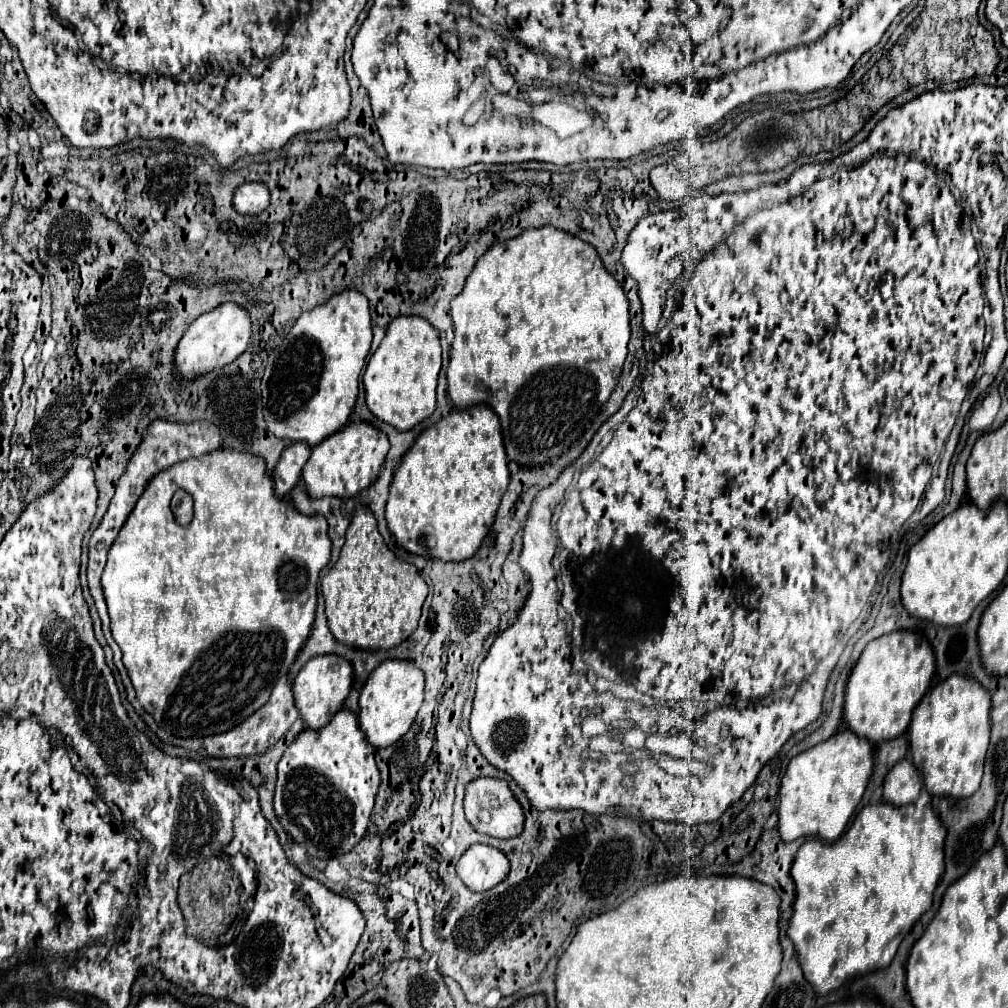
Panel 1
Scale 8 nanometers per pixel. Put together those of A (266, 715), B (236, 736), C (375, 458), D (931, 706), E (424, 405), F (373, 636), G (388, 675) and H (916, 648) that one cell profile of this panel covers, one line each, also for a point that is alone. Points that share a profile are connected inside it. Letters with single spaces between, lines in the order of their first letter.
A B
C
D
E
F
G
H

